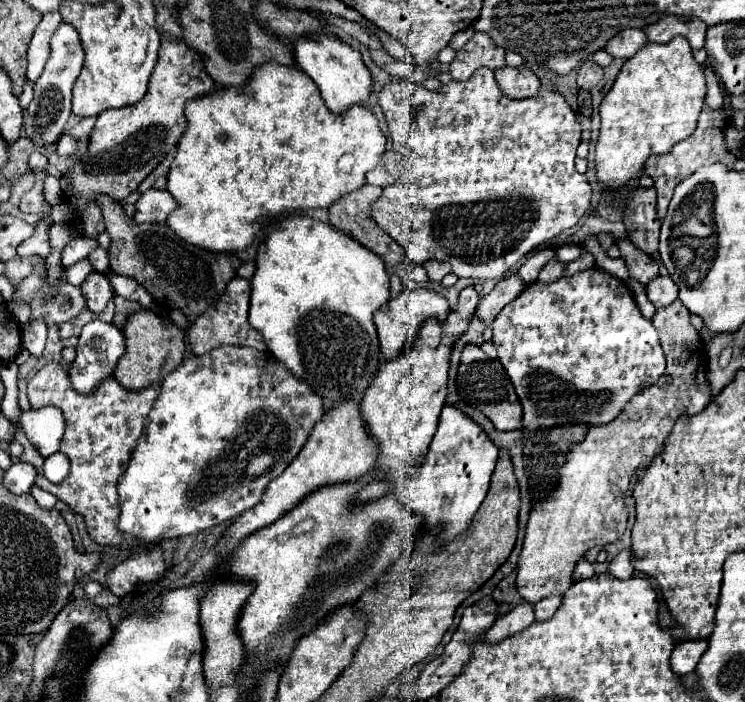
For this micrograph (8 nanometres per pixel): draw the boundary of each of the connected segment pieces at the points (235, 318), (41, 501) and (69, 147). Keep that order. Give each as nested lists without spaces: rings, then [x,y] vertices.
[[[242,277],[230,279],[224,287],[224,293],[216,299],[214,307],[198,315],[194,325],[188,329],[188,341],[194,355],[208,353],[216,345],[248,345],[248,347],[266,351],[264,337],[256,329],[252,329],[248,323],[248,307],[250,307],[250,281]]]
[[[36,485],[30,489],[30,493],[36,497],[38,505],[42,505],[42,507],[54,507],[54,505],[56,505],[56,497],[54,497],[52,493],[48,493],[48,491],[36,487]]]
[[[62,135],[58,139],[56,149],[58,149],[58,155],[74,155],[76,153],[76,139],[70,135]]]

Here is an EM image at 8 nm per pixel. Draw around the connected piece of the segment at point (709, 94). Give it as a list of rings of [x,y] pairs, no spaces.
[[[706,67],[706,105],[710,109],[720,109],[724,105],[724,91],[716,73],[710,67]]]

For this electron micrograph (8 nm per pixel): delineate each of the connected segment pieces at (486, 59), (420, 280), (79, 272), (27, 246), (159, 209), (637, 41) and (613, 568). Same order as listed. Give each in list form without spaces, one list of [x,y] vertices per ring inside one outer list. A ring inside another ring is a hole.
[[[474,31],[472,39],[456,53],[450,75],[452,79],[468,79],[478,67],[490,67],[492,71],[504,67],[504,49],[482,31]]]
[[[412,265],[412,267],[408,269],[408,277],[410,277],[414,283],[418,283],[418,285],[426,285],[426,283],[428,283],[428,277],[426,277],[426,271],[424,271],[422,265]]]
[[[82,259],[82,261],[66,267],[66,273],[64,273],[64,275],[66,275],[66,281],[68,281],[70,285],[78,287],[78,285],[84,281],[84,277],[86,277],[88,273],[92,273],[92,271],[94,271],[92,263],[90,263],[88,259]]]
[[[38,221],[36,233],[16,249],[18,257],[34,257],[34,255],[36,257],[48,257],[52,251],[50,243],[48,243],[48,229],[50,229],[50,223]]]
[[[148,189],[136,201],[136,223],[162,223],[176,209],[176,199],[168,191]]]
[[[622,29],[616,37],[612,37],[612,41],[608,41],[604,51],[608,51],[612,57],[628,59],[642,45],[646,45],[646,35],[640,29]]]
[[[624,549],[608,567],[608,573],[616,579],[630,579],[634,575],[634,565],[632,565],[632,549]]]

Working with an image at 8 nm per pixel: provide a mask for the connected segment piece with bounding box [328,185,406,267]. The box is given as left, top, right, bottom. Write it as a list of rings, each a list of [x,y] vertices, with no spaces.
[[[362,185],[360,189],[342,195],[340,201],[332,203],[330,209],[328,209],[328,211],[330,211],[330,223],[332,223],[336,229],[340,229],[340,231],[352,235],[358,243],[362,243],[362,245],[368,247],[370,251],[378,253],[386,265],[396,267],[396,265],[400,265],[400,263],[406,259],[406,257],[404,257],[404,249],[400,247],[400,243],[394,243],[392,237],[388,237],[384,231],[380,231],[380,227],[378,227],[378,225],[372,221],[372,217],[366,213],[366,211],[370,209],[370,205],[380,197],[380,193],[382,193],[380,187]]]

